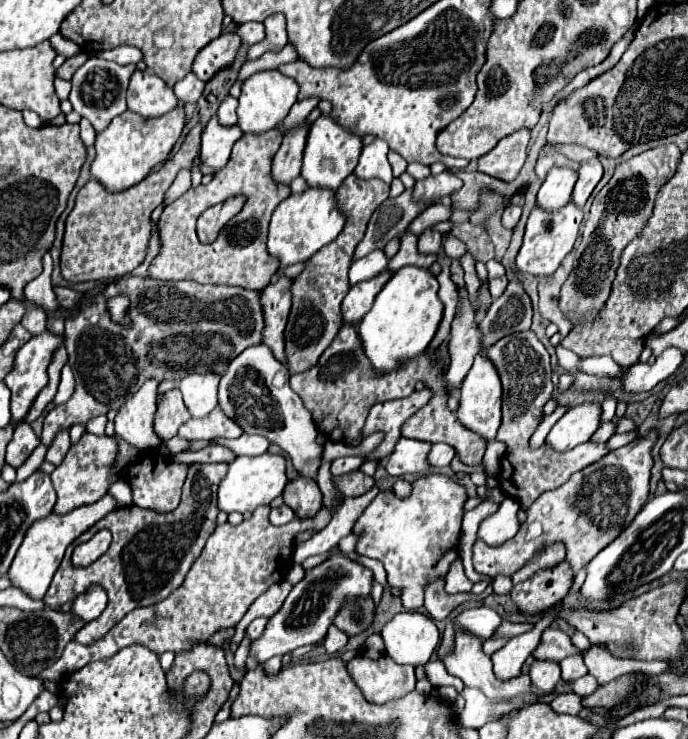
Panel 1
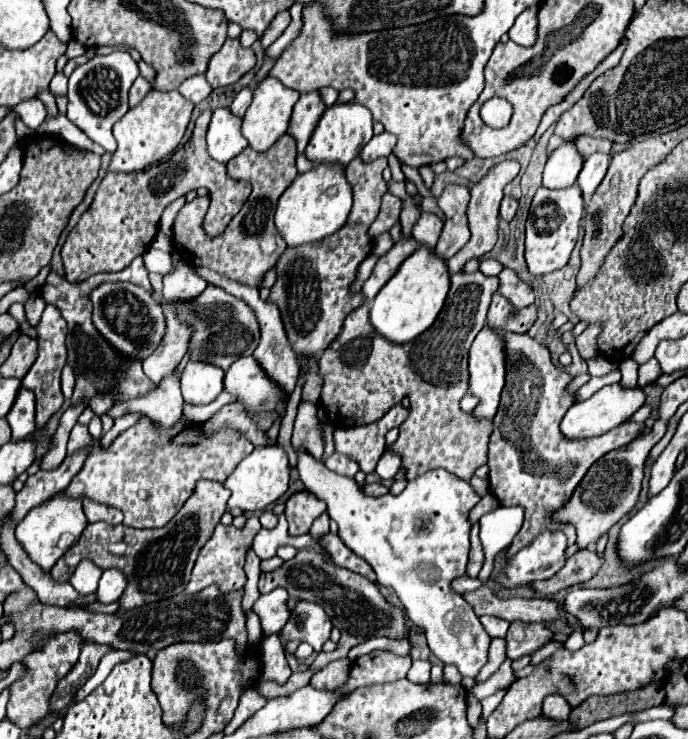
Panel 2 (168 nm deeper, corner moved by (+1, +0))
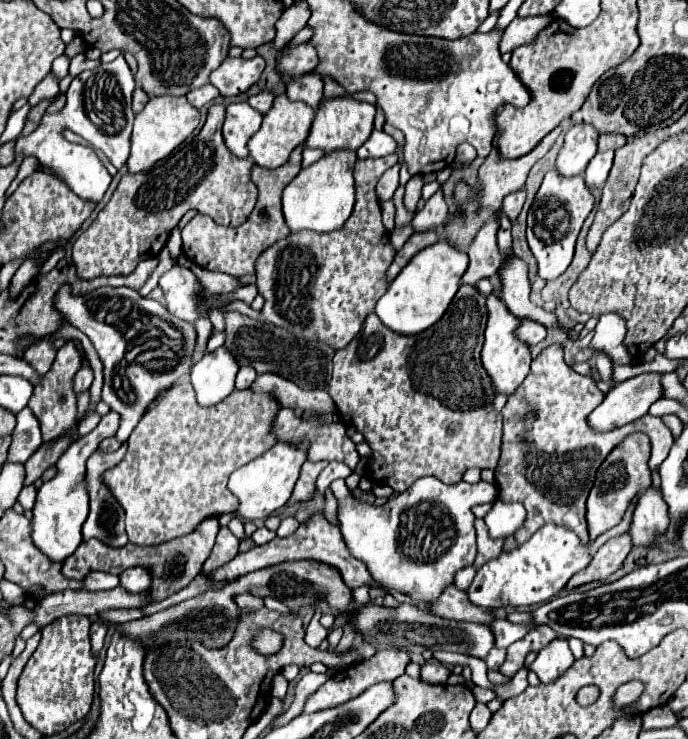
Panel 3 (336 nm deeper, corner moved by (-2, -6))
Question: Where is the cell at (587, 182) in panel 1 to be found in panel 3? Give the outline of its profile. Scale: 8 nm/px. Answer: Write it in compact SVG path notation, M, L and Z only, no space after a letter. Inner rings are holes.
M604 151L604 153L596 153L592 157L592 161L588 163L586 171L584 171L584 181L590 189L600 189L604 187L606 179L608 179L608 173L610 173L610 167L612 167L612 157L614 153L612 151Z

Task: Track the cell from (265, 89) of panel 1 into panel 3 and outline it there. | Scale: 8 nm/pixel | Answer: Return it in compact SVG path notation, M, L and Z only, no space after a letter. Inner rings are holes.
M276 95L270 111L264 115L262 119L262 125L260 129L250 137L248 141L248 149L250 149L250 157L262 165L262 167L268 167L268 169L274 169L274 167L280 167L286 163L288 155L292 153L292 149L300 143L304 143L304 139L308 137L308 131L310 131L310 125L312 125L312 119L314 119L314 111L306 105L306 103L300 103L300 101L290 101L286 95Z

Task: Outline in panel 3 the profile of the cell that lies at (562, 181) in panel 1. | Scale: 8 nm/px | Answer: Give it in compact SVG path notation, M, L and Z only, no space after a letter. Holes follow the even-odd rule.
M574 125L564 135L564 145L556 157L556 171L562 177L582 175L596 153L598 133L588 125Z

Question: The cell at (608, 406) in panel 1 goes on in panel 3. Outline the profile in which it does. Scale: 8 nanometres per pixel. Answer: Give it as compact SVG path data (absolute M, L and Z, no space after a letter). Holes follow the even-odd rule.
M596 353L596 367L598 367L600 379L602 379L602 381L606 381L610 387L614 387L614 385L616 385L616 381L614 381L614 377L612 377L612 363L610 363L610 359L608 359L606 355Z

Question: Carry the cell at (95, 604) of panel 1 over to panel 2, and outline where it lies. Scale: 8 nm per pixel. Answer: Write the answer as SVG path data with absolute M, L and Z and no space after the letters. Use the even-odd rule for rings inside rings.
M105 569L97 587L99 603L113 603L125 591L125 575L119 569Z

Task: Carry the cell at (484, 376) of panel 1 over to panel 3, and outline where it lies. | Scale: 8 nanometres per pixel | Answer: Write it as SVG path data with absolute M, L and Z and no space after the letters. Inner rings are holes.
M490 295L486 301L486 307L488 307L488 327L486 327L486 341L482 347L482 365L492 379L494 393L512 395L512 391L516 391L516 387L528 375L532 355L530 355L528 345L514 337L514 329L518 325L518 319L504 307L504 303L500 299L496 299L494 295Z

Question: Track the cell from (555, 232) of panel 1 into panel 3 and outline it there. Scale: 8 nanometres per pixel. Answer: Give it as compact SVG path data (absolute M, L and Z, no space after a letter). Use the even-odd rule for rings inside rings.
M556 169L548 171L540 191L536 193L536 199L530 207L528 213L528 229L526 229L526 237L528 237L528 245L532 255L538 261L538 275L546 281L550 279L558 279L568 265L572 263L572 255L574 255L574 245L576 245L576 237L582 229L584 219L590 215L594 207L594 197L590 193L590 189L584 183L584 177L572 177L572 179L562 179Z

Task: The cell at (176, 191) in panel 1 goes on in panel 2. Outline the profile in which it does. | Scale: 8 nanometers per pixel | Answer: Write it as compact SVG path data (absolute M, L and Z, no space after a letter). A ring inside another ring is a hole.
M181 197L181 199L177 199L177 201L173 201L165 211L163 211L163 217L161 217L161 229L163 229L163 233L167 235L167 239L169 239L169 243L173 241L173 221L175 221L175 215L179 213L179 209L185 205L185 197Z

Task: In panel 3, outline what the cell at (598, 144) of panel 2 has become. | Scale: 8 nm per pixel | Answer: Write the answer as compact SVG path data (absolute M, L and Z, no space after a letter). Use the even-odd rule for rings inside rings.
M600 135L598 137L598 151L616 151L626 143L622 135Z

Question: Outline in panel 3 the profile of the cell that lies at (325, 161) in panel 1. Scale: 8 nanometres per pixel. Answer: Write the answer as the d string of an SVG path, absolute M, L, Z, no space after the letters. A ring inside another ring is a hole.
M338 97L330 101L322 101L320 109L316 111L312 129L306 139L306 147L310 149L322 149L322 151L338 151L338 149L350 149L358 151L368 141L368 135L374 129L374 115L376 109L370 103L362 103L350 97Z

